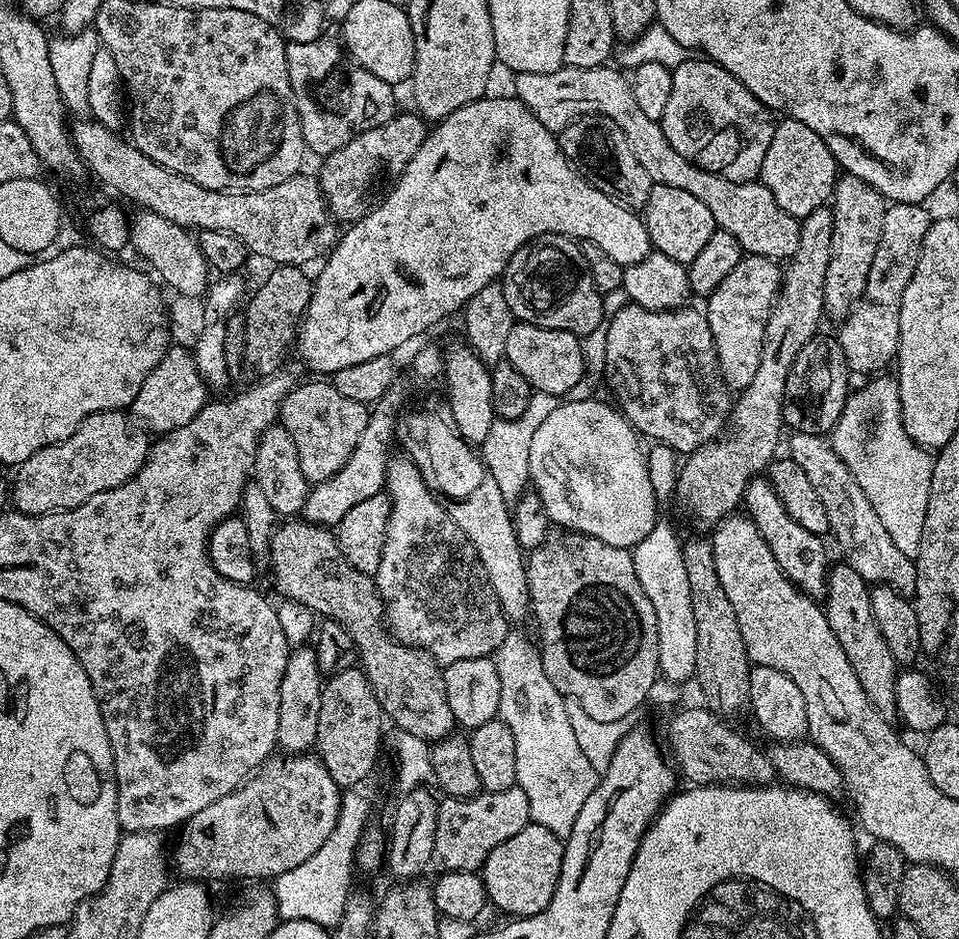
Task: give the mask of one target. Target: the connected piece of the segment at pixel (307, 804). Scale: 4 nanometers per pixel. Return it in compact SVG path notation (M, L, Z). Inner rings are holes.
M273 754L230 794L226 794L226 798L218 798L218 802L210 802L210 806L206 806L206 810L198 810L198 814L194 814L194 818L187 820L179 833L180 841L176 844L176 856L174 852L174 868L181 872L184 878L206 878L204 876L217 876L220 880L252 880L248 882L268 882L273 878L277 878L282 874L286 874L288 870L300 866L306 859L313 857L321 848L330 832L334 830L336 821L338 820L340 799L342 789L334 782L334 778L330 778L330 770L326 770L326 766L321 762L319 755L316 754Z

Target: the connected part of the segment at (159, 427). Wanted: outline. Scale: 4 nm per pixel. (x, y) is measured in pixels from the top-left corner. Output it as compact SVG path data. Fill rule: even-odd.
M172 346L165 352L158 366L146 374L146 382L142 382L142 390L138 390L138 398L134 398L130 412L133 417L136 415L141 420L137 421L145 429L163 434L178 426L186 426L186 422L190 422L190 418L194 418L198 410L204 408L209 396L210 392L196 369L193 353L187 347Z

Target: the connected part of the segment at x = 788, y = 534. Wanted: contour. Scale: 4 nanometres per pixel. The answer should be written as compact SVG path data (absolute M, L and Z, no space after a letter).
M753 478L749 481L744 490L742 508L766 542L766 546L770 546L770 554L774 554L774 562L778 562L782 574L786 574L789 582L807 596L823 597L828 590L830 567L828 548L824 545L825 537L814 534L806 530L806 526L794 522L794 518L790 518L786 506L778 498L771 481L766 478Z

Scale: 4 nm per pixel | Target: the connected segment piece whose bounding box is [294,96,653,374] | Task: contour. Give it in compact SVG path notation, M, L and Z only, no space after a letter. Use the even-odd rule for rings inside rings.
M515 96L490 97L480 97L439 121L433 127L436 129L433 132L431 129L425 135L422 146L418 146L414 158L410 158L410 162L399 169L400 177L397 178L396 185L389 190L388 197L377 208L369 207L368 213L361 220L351 221L345 227L348 229L345 232L343 229L339 233L335 248L323 261L324 269L314 276L312 297L308 303L308 309L304 311L304 318L300 322L294 341L294 352L300 355L301 362L310 371L331 374L338 370L346 370L346 366L358 366L358 362L370 362L370 358L395 353L395 348L400 348L403 344L410 343L415 336L422 335L431 324L446 319L451 312L459 313L466 301L474 298L478 290L482 290L482 286L503 277L504 268L514 253L537 236L555 234L575 238L577 241L589 240L602 246L602 250L606 250L606 254L610 254L614 262L625 266L642 262L642 258L646 258L649 252L653 251L643 219L631 208L623 208L617 200L610 199L606 194L602 194L602 190L598 190L592 183L585 180L564 157L559 139L546 126L542 126L542 122L534 117L533 112L524 103Z

